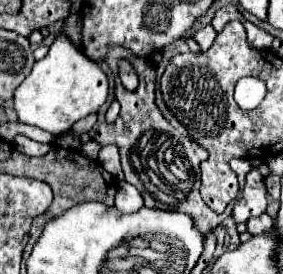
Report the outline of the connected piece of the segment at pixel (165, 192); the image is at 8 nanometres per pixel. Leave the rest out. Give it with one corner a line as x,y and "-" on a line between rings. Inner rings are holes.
114,45
110,47
108,55
104,57
104,63
110,67
114,75
114,97
120,103
120,115
114,123
102,123
96,135
96,141
104,147
108,143
118,145
120,157
122,157
122,169
126,175
126,181
132,183
144,197
146,207
154,209
178,209
184,213
190,213
202,231
216,229
222,221
231,215
234,204
217,214
204,203
200,197
200,163
208,158
208,152
200,147
190,137
182,135
178,129
174,129
160,113
160,109
154,103
154,83
156,83
156,71
154,61
134,55
132,51
-
118,59
130,59
134,63
134,69
138,73
140,85
136,91
126,91
118,79

